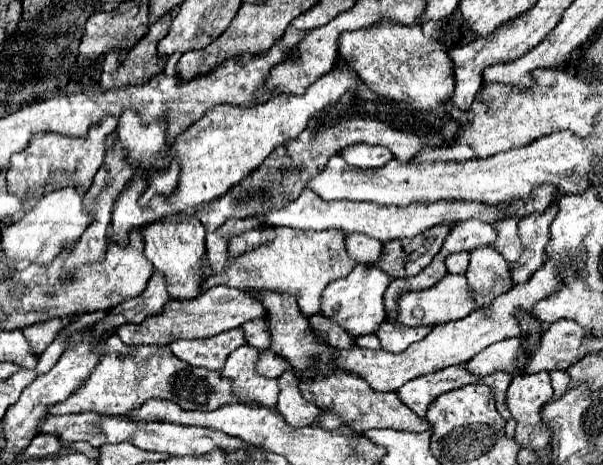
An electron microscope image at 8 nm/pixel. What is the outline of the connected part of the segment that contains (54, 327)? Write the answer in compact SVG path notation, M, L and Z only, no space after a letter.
M65 317L65 319L49 319L45 323L35 323L35 325L29 325L29 327L23 327L23 335L25 339L29 341L31 345L31 351L35 357L39 357L47 345L67 327L71 325L75 319L73 317Z

